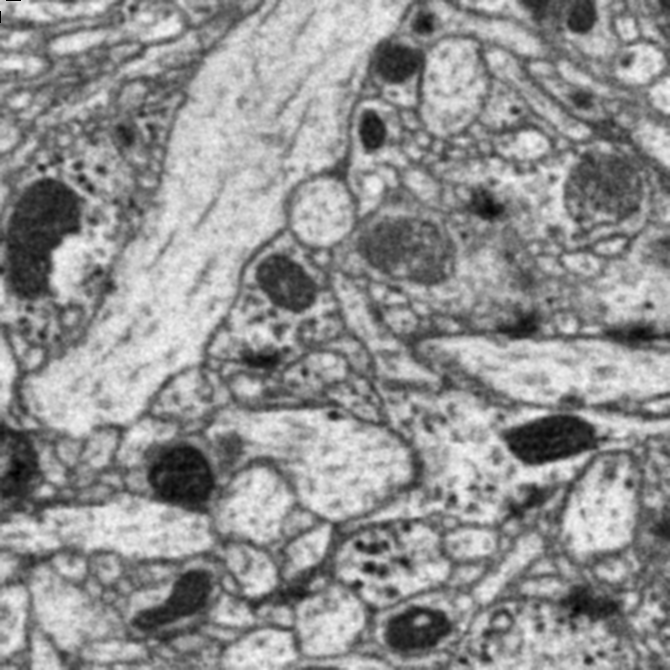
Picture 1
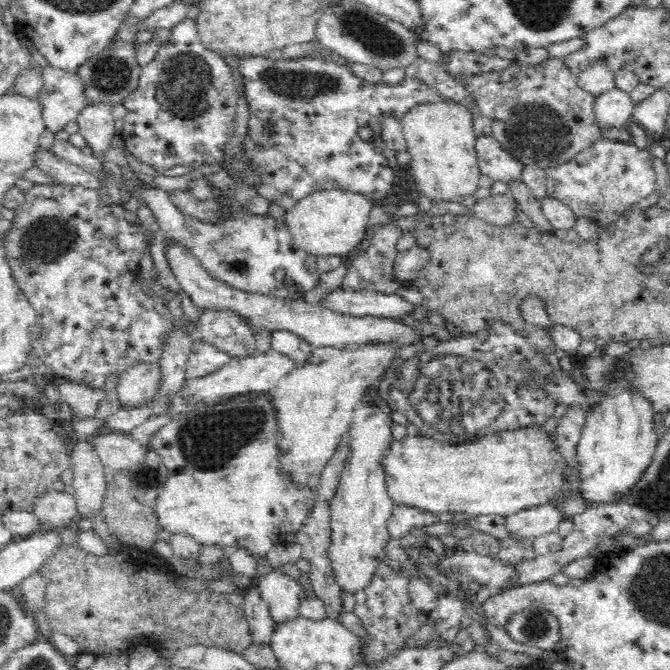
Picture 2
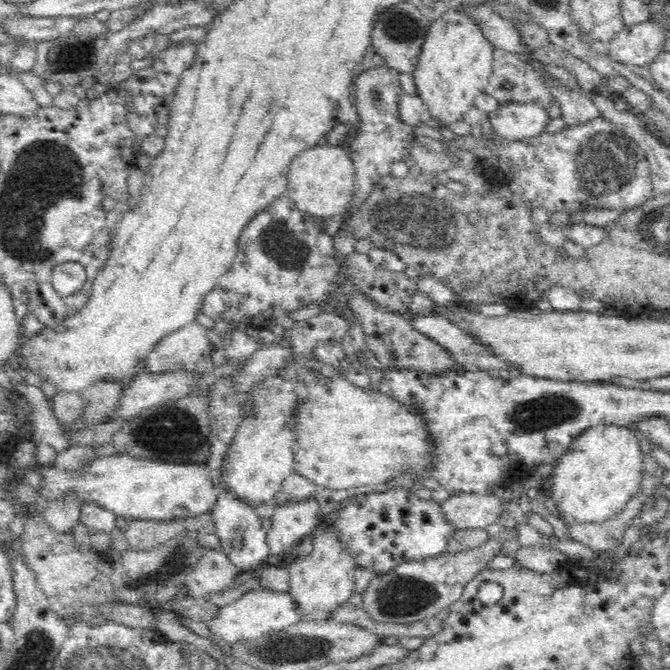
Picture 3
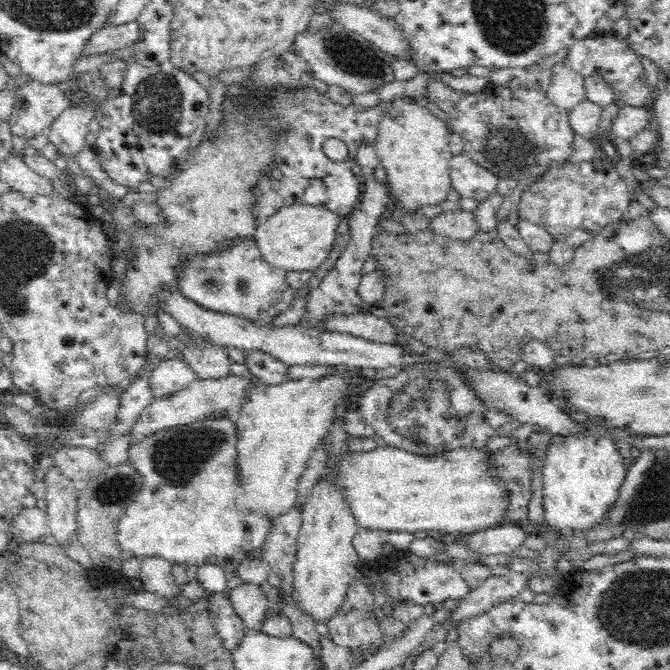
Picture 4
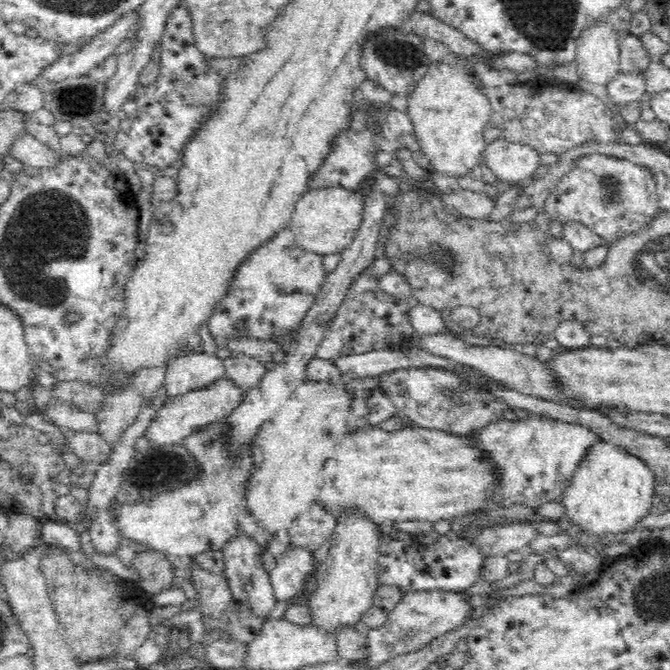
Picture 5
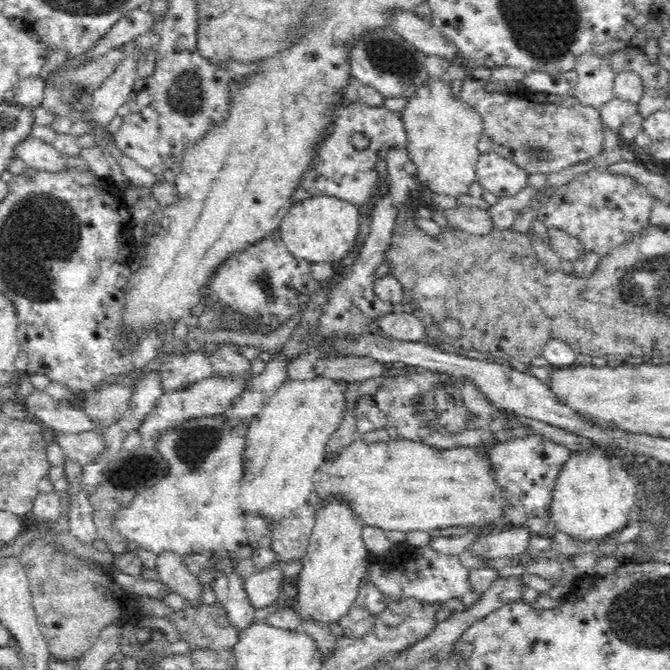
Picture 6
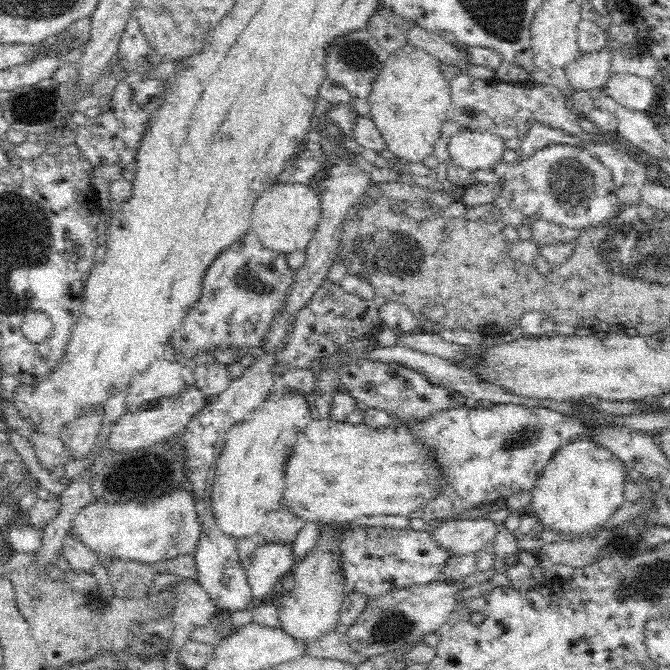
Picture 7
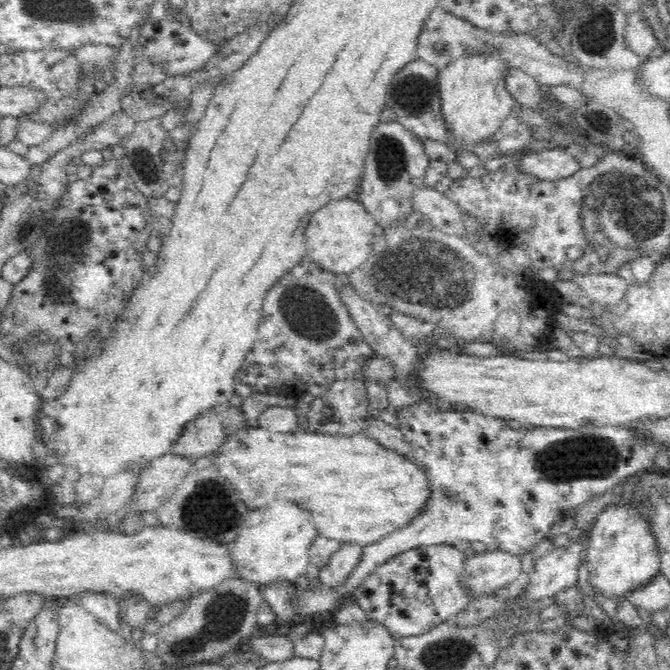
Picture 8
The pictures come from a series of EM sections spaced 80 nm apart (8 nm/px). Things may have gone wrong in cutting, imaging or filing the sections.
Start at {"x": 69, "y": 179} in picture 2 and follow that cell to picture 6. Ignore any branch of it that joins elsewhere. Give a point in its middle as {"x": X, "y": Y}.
{"x": 34, "y": 152}

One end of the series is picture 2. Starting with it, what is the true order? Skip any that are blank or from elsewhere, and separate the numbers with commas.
2, 4, 6, 5, 7, 3, 1, 8

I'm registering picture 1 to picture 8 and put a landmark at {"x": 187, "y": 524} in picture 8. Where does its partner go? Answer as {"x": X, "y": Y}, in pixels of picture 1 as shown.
{"x": 160, "y": 493}

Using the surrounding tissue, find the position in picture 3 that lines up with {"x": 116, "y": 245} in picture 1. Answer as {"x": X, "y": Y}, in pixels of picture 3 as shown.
{"x": 115, "y": 206}

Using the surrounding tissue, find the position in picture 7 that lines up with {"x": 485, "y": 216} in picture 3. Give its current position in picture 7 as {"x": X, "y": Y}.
{"x": 452, "y": 243}

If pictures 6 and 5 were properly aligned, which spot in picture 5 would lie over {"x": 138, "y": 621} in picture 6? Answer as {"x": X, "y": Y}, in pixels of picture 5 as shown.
{"x": 160, "y": 621}

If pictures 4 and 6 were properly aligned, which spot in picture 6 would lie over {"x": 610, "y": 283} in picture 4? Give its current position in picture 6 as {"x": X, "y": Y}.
{"x": 632, "y": 287}

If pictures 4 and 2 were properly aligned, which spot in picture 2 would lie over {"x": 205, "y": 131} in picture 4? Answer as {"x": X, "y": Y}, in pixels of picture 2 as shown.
{"x": 233, "y": 115}

